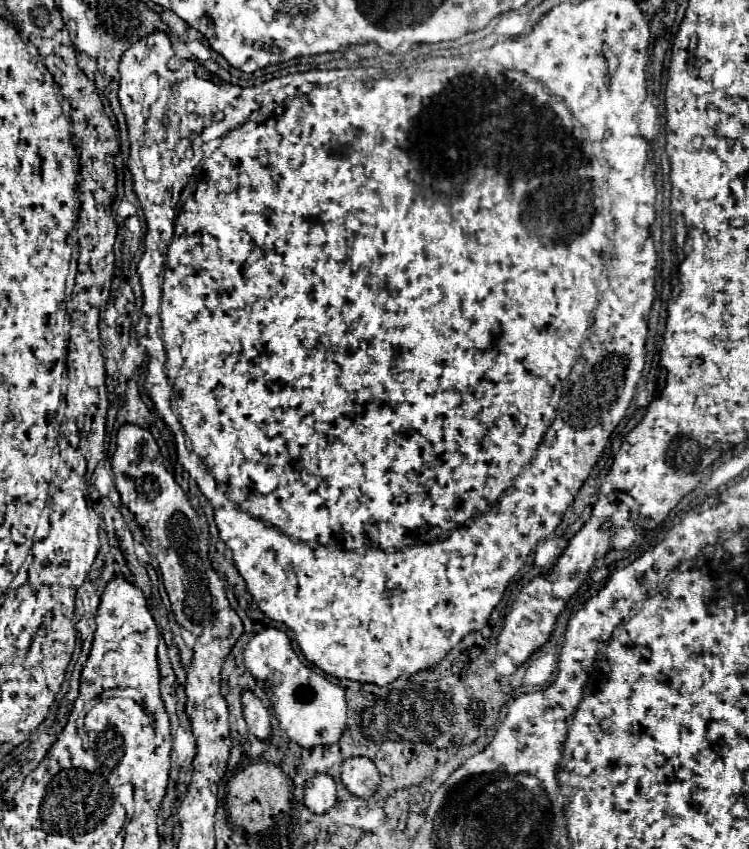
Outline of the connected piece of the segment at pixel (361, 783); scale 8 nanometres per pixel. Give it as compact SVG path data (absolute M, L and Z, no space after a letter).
M353 757L353 759L343 761L341 781L351 795L369 799L379 789L381 779L379 779L379 771L371 759Z

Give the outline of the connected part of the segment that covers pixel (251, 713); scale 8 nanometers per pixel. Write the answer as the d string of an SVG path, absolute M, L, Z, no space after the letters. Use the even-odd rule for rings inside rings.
M245 691L241 701L243 701L243 713L245 713L245 721L249 725L249 731L257 739L267 741L269 733L271 733L271 721L269 721L269 713L267 713L265 705L251 691Z

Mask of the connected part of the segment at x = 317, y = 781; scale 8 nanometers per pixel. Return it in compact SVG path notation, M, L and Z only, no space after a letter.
M319 773L305 783L305 807L311 813L323 815L337 805L335 781L327 773Z

